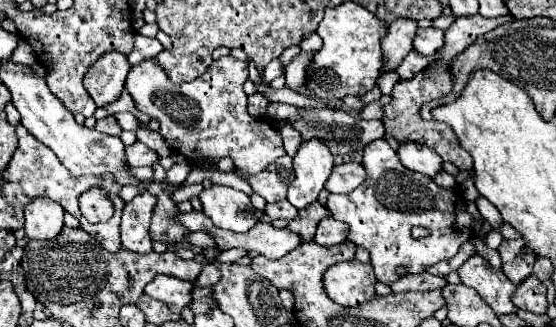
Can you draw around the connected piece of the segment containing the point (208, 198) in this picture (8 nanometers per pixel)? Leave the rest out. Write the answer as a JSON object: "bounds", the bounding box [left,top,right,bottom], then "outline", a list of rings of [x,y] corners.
{"bounds":[199,184,263,232],"outline":[[[213,184],[211,188],[205,188],[199,198],[203,204],[203,214],[207,214],[217,228],[247,232],[263,216],[247,194],[227,186]]]}

